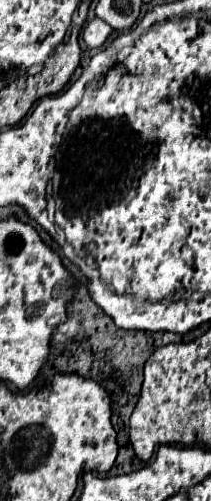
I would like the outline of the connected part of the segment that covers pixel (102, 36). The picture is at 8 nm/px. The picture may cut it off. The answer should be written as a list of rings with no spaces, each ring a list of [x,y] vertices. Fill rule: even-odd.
[[[95,17],[93,21],[87,23],[87,27],[83,31],[83,39],[85,39],[85,43],[87,43],[89,49],[97,49],[97,47],[103,47],[107,43],[107,39],[109,39],[111,33],[113,33],[113,29],[105,21],[101,21],[101,19]]]

